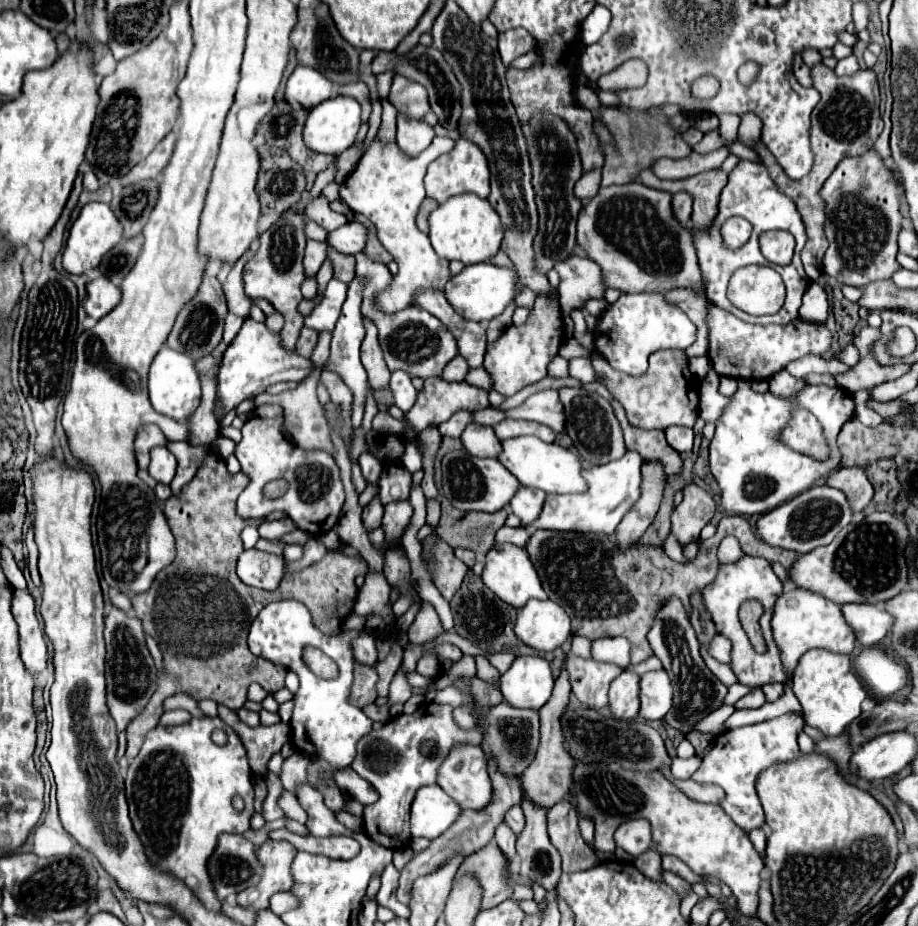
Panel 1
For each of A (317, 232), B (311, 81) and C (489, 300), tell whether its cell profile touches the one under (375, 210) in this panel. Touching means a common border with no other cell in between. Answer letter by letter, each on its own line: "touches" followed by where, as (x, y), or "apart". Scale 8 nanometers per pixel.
A: apart
B: apart
C: touches (445, 283)

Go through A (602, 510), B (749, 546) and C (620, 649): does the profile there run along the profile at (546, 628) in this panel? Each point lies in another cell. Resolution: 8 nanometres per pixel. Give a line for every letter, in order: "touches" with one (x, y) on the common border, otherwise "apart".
A: apart
B: touches (565, 612)
C: apart

